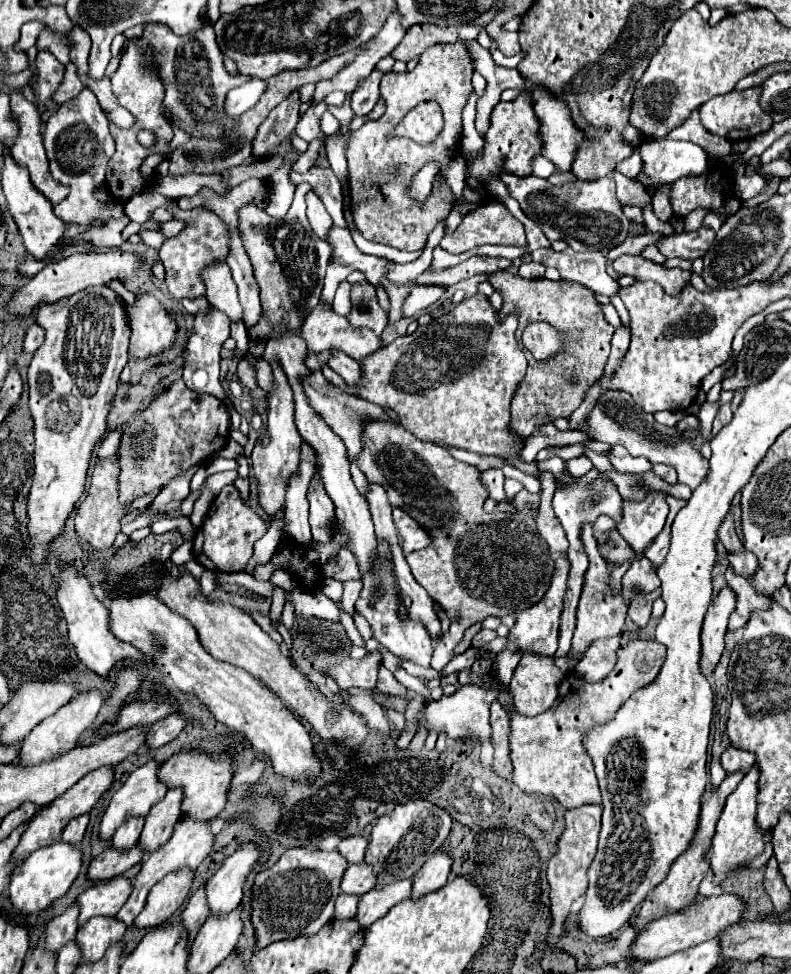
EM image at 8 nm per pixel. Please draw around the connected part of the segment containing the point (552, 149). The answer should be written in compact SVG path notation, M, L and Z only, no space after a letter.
M536 87L532 103L540 121L538 139L542 141L542 155L564 171L570 171L576 153L582 145L582 131L570 117L562 99L554 97L548 89Z

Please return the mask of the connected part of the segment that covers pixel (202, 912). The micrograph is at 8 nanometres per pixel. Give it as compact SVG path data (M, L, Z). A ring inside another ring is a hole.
M200 887L188 901L188 907L182 913L182 925L188 931L188 943L196 937L198 929L204 925L204 921L208 919L208 905L206 905L206 897L204 897L204 887Z

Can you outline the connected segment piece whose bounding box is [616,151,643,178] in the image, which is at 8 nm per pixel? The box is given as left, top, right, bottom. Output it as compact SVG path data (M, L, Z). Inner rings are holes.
M635 151L630 158L618 163L616 170L620 171L620 173L626 175L627 177L634 178L641 171L642 165L642 159L639 151Z

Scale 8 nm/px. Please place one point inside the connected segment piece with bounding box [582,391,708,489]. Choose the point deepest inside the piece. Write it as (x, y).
(616, 419)

